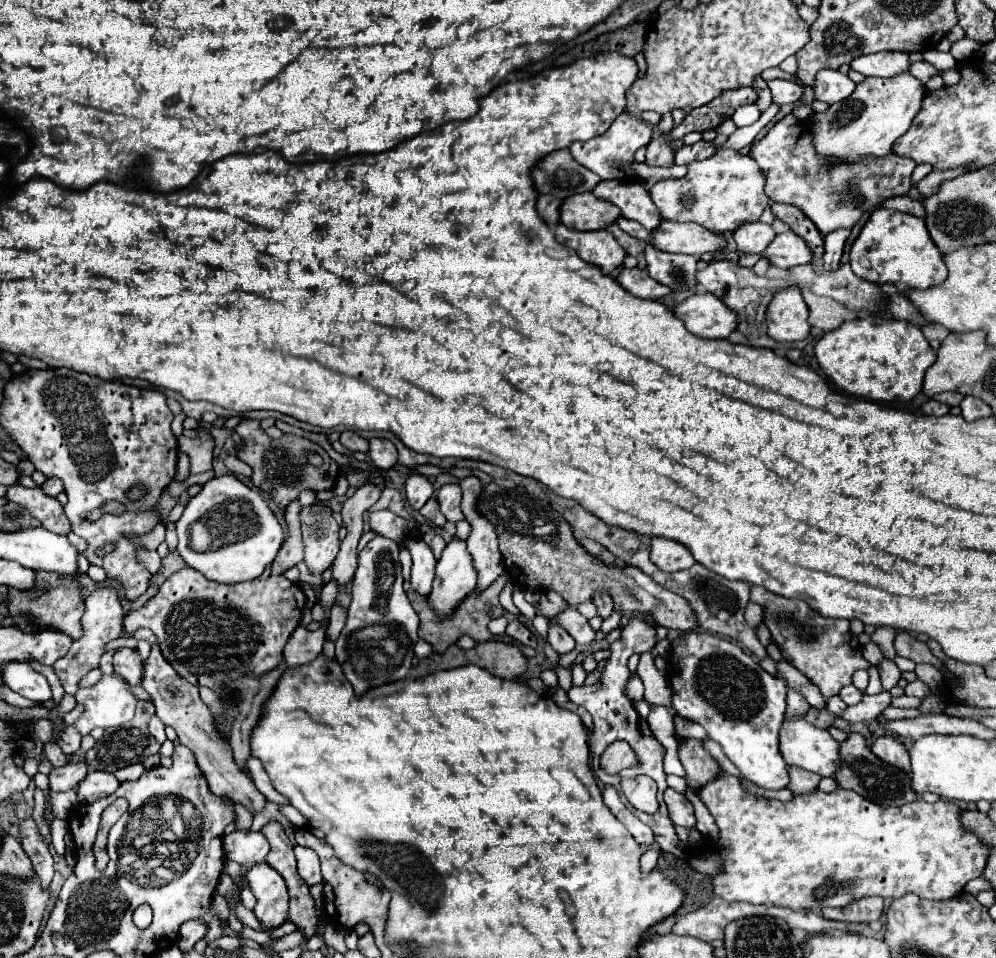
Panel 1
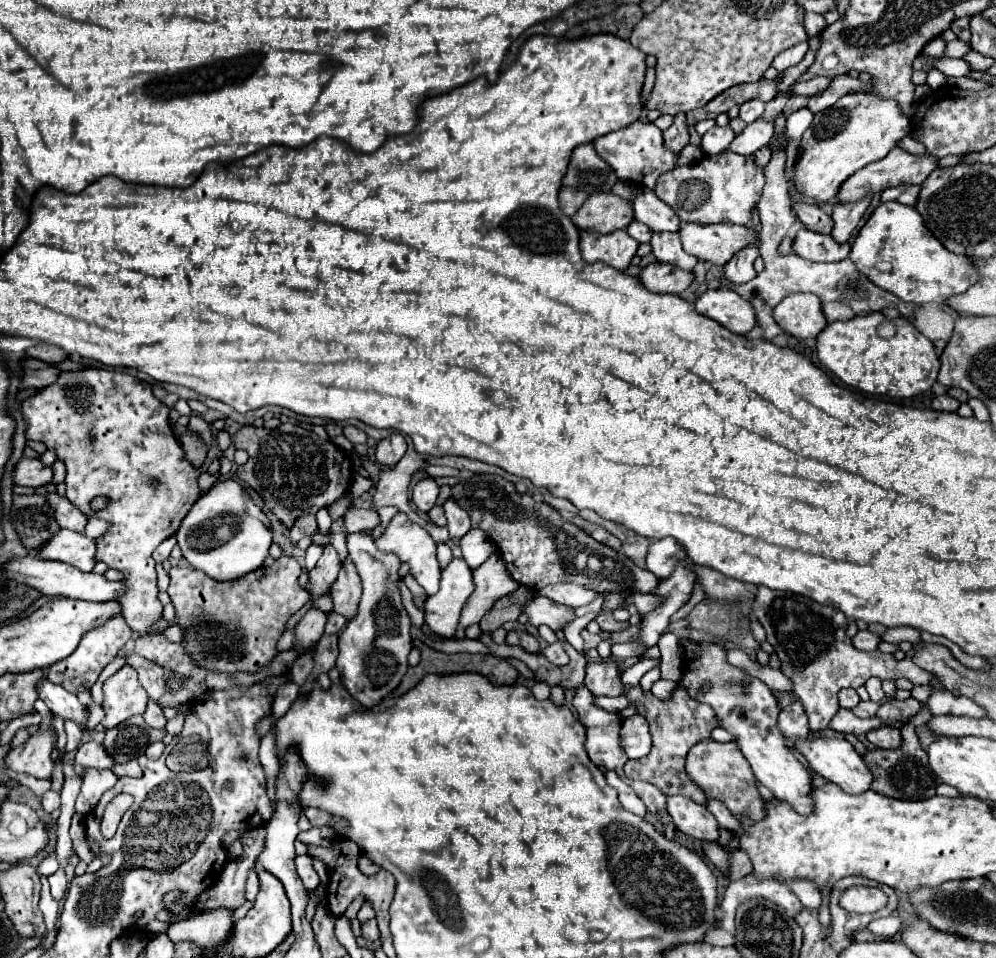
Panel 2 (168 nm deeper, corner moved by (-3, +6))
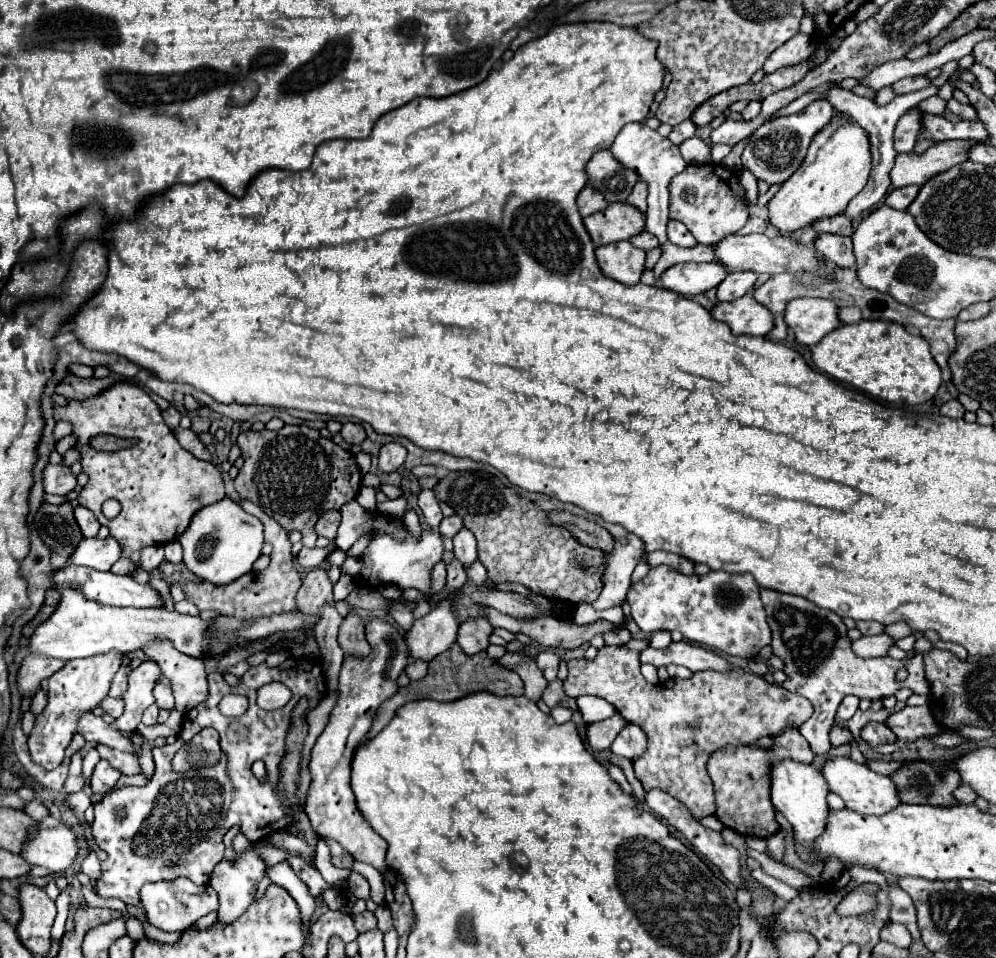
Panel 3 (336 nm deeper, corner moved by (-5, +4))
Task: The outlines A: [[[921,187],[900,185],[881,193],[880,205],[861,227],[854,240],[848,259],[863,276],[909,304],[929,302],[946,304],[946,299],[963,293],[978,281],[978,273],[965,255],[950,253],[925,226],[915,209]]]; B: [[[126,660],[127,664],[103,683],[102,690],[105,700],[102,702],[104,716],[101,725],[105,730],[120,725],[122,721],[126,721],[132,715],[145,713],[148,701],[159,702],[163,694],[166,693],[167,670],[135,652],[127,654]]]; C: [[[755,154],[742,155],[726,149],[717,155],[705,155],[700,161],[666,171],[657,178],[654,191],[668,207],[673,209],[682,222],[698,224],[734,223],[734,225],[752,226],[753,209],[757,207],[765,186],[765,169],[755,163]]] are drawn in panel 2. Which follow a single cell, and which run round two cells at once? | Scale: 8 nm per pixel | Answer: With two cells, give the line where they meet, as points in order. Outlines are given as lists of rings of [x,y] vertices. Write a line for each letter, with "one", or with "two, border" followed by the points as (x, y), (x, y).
A: two, border (882, 202), (895, 200), (914, 206)
B: two, border (126, 665), (128, 664), (134, 670), (138, 683), (150, 699)
C: one

